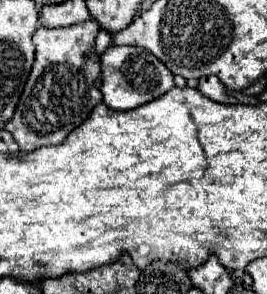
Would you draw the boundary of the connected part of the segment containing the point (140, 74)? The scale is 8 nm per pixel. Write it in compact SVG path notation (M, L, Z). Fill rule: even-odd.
M110 46L100 56L102 60L102 86L104 104L114 110L132 110L150 100L160 98L174 86L172 72L146 48L138 46Z

